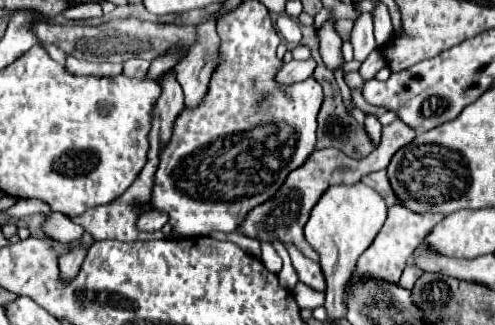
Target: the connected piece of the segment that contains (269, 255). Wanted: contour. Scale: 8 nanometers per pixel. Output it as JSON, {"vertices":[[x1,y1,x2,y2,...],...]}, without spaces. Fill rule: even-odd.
{"vertices":[[261,243,261,251,263,251,263,265,275,273,278,274,282,269,282,259,277,255,277,251,273,249,271,243]]}

